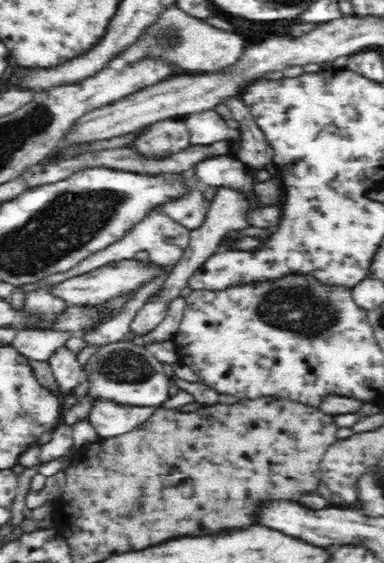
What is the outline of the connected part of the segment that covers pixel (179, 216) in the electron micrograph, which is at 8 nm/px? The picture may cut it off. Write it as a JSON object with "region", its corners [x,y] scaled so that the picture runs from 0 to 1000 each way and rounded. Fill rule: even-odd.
{"region":[[[487,307],[479,311],[490,332],[495,332],[495,345],[484,345],[484,350],[451,357],[438,364],[422,364],[406,375],[422,375],[458,394],[479,400],[495,409],[526,401],[534,373],[547,359],[536,355],[526,339],[516,336],[516,320],[503,309]]]}

